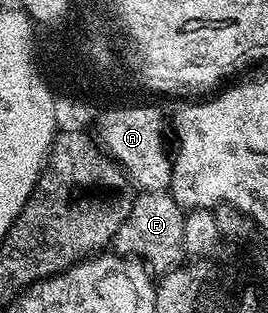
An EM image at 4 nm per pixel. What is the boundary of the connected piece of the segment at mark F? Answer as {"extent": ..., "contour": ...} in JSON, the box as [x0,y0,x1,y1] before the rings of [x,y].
{"extent":[113,192,184,275],"contour":[[[166,192],[139,193],[132,200],[129,215],[125,215],[125,223],[117,231],[113,242],[116,254],[128,259],[138,259],[148,270],[162,275],[168,269],[174,269],[184,260],[183,218],[184,212],[175,200]]]}

